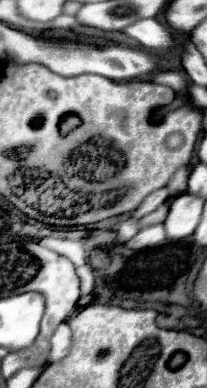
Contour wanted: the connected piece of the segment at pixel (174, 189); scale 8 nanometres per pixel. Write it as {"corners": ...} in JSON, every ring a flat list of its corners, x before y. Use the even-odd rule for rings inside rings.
{"corners":[[183,165,183,167,179,167,179,169,173,173,173,177,171,177,169,183,167,183,167,189,169,189,171,197,177,197,177,195,181,195,181,193,187,191,189,171,191,171,191,167,189,167,189,165]]}

